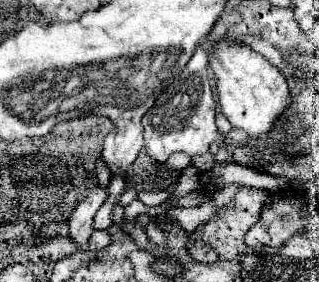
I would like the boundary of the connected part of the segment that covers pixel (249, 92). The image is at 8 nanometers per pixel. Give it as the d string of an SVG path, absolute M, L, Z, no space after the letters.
M216 40L214 50L210 52L208 66L216 76L218 102L222 112L228 116L232 126L244 130L250 138L266 134L274 126L274 120L290 104L290 90L284 74L276 66L272 66L262 54L254 52L248 44L240 40Z

